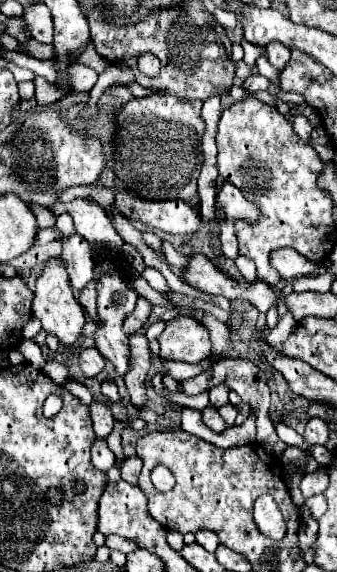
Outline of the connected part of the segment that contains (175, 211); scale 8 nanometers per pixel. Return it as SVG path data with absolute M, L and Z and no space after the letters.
M116 193L118 209L132 219L170 235L194 235L200 229L200 213L184 201L144 201L134 193Z

